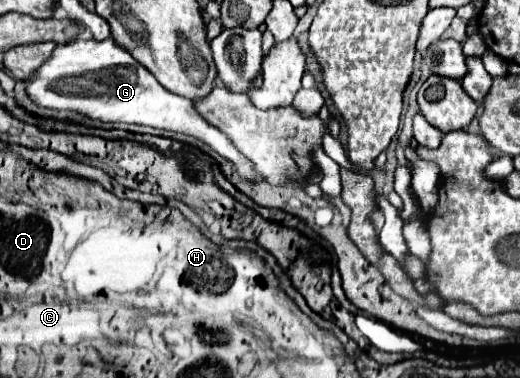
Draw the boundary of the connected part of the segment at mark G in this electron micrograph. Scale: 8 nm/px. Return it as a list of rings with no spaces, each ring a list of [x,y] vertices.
[[[111,36],[105,40],[93,40],[93,38],[77,38],[69,44],[59,44],[53,52],[53,56],[35,72],[33,78],[29,78],[27,84],[27,92],[29,96],[45,108],[57,108],[57,110],[77,110],[89,118],[101,120],[101,122],[127,122],[127,124],[143,124],[143,126],[153,126],[153,128],[163,128],[163,130],[173,130],[173,132],[181,132],[181,134],[189,134],[193,138],[203,140],[205,144],[209,144],[211,148],[215,148],[223,158],[231,160],[237,170],[243,174],[243,178],[247,180],[257,180],[259,174],[255,172],[255,168],[251,166],[251,162],[247,158],[243,158],[243,154],[239,154],[239,150],[235,150],[235,146],[231,146],[231,140],[227,140],[227,136],[223,132],[219,132],[215,126],[209,126],[193,108],[193,102],[173,94],[169,90],[165,90],[155,76],[151,76],[151,72],[139,64],[123,46],[119,46]]]

